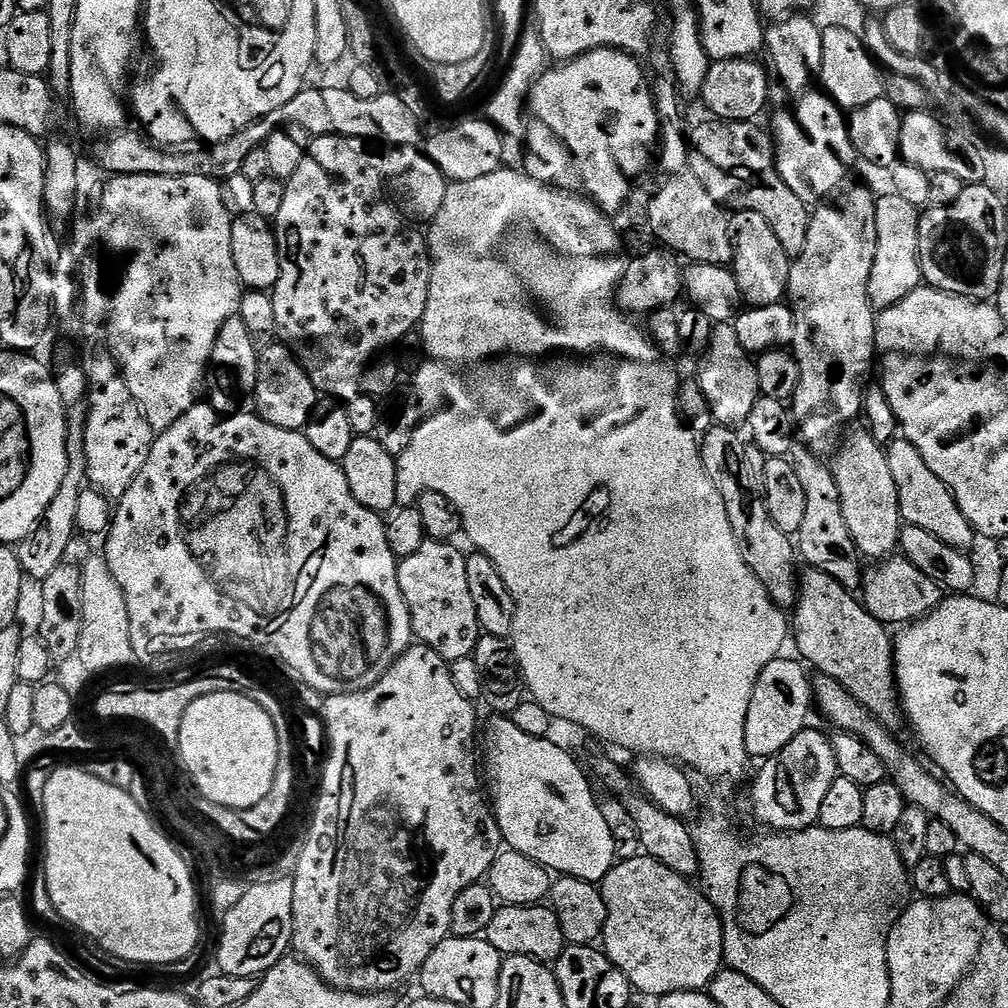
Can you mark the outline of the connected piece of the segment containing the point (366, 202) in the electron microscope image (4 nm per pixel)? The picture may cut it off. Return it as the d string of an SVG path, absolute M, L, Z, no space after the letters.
M317 136L306 150L306 158L302 158L298 170L285 183L286 198L282 202L282 210L278 210L274 227L278 254L280 255L280 273L275 288L270 295L274 302L274 315L278 318L277 337L285 348L291 350L293 356L300 361L310 382L317 393L347 402L356 396L383 397L392 391L398 377L397 361L394 359L394 349L400 339L413 331L424 318L426 298L430 294L430 278L432 277L432 256L428 252L428 241L423 231L415 232L413 225L405 220L386 195L384 183L384 156L372 152L373 145L366 140L350 138L349 136Z

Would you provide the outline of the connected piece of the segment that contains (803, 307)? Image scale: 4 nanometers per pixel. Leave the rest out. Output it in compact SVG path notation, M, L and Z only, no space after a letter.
M852 188L843 193L840 208L820 206L811 213L810 230L806 234L806 250L792 260L788 279L788 295L794 318L794 338L790 351L796 357L800 381L790 407L798 425L798 436L808 449L817 454L835 453L846 429L863 413L864 389L869 387L868 371L877 359L877 313L868 297L870 270L874 270L874 254L878 246L876 201L868 188Z

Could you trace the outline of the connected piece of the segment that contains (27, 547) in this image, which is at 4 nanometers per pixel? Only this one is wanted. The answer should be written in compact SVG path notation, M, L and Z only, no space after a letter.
M69 415L68 441L66 442L66 450L68 451L66 478L62 478L62 487L58 489L58 494L54 494L54 502L50 502L40 525L25 540L21 540L15 549L20 568L29 581L43 582L46 578L50 578L50 574L54 574L54 570L58 570L58 566L65 563L67 556L64 555L67 554L68 547L72 544L72 535L77 535L78 498L82 498L88 478L86 450L84 449L85 421L83 415Z

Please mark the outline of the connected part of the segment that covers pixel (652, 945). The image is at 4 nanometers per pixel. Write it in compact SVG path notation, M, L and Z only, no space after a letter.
M637 854L629 860L613 863L599 885L604 895L606 922L602 950L626 974L637 993L659 998L675 992L698 992L707 989L724 964L724 921L716 913L707 895L687 876L680 876L670 866L662 866L652 856Z

